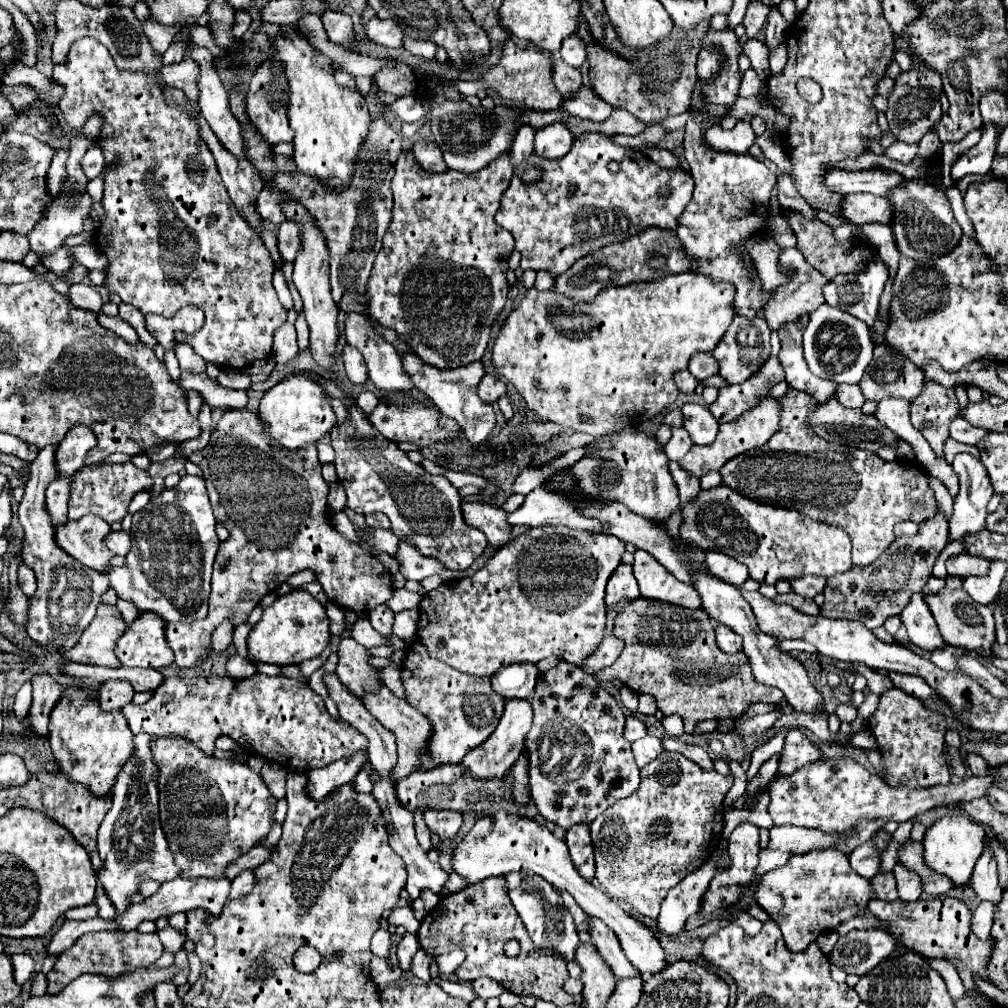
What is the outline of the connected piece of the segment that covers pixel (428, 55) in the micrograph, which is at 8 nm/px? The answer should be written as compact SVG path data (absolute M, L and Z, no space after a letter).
M404 38L402 48L422 60L434 60L436 54L436 44L428 44L424 40L414 40L414 38Z

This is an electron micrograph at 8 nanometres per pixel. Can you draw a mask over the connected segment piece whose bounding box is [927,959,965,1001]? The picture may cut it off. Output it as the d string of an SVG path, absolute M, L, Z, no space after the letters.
M927 959L927 961L944 979L951 998L954 1001L960 1000L965 990L956 968L945 960Z

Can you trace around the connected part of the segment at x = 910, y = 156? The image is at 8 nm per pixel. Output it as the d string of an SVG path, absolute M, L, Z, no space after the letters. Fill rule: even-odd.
M894 142L892 146L888 146L888 148L884 150L884 154L886 154L890 160L898 160L898 162L908 164L910 160L914 160L914 158L918 156L918 146L908 146L908 144Z

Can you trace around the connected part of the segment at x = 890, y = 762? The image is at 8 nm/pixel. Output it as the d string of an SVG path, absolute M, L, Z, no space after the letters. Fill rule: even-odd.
M892 688L880 696L880 706L870 718L868 730L880 744L886 778L890 784L904 784L910 788L930 788L950 782L950 770L944 758L946 720L938 712L926 710L924 702Z

